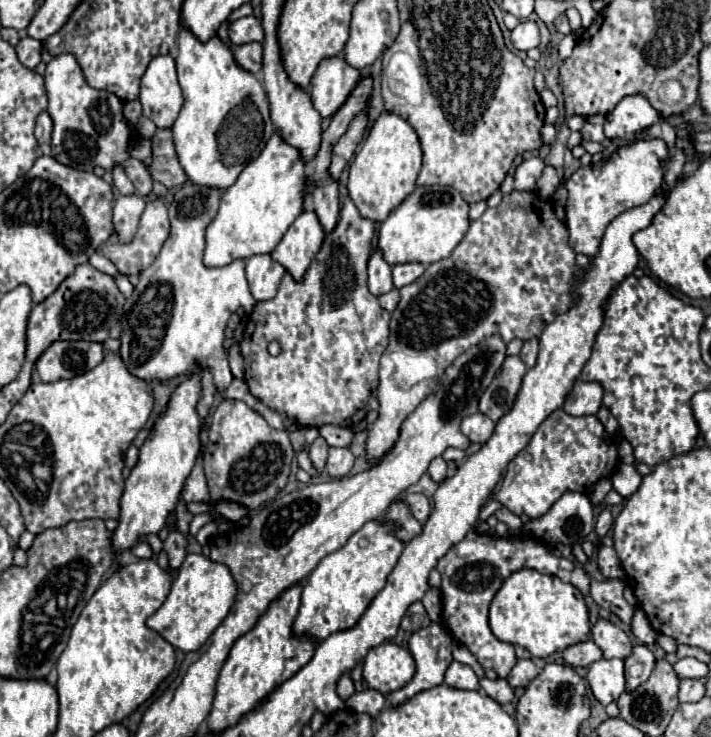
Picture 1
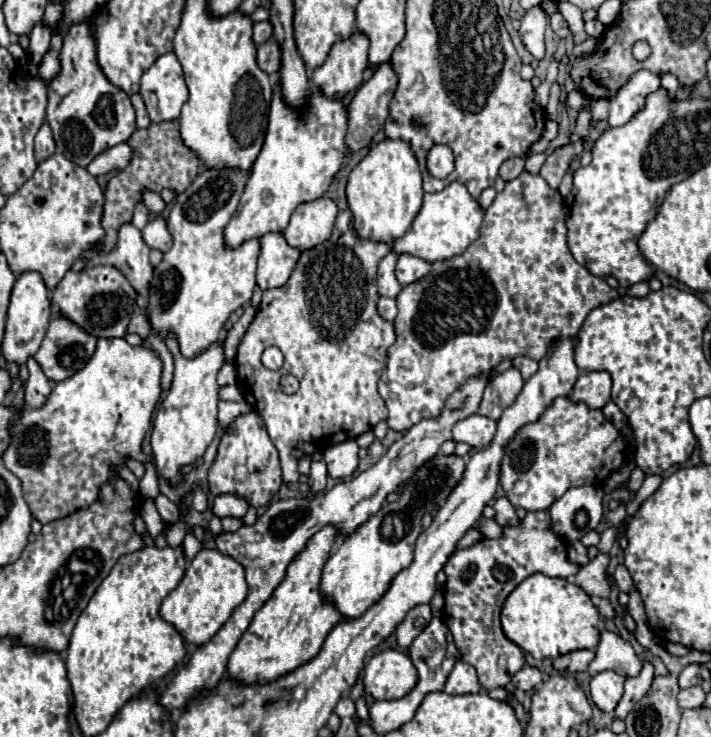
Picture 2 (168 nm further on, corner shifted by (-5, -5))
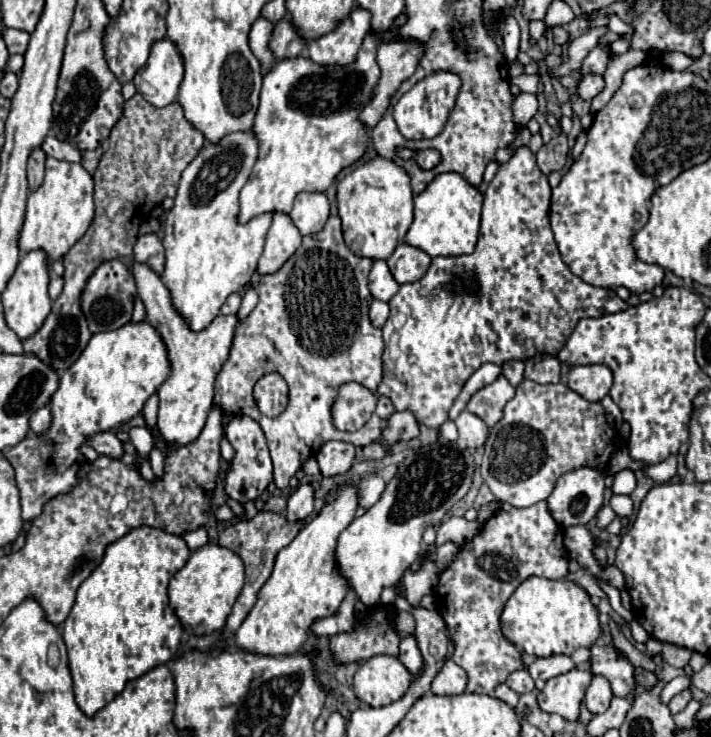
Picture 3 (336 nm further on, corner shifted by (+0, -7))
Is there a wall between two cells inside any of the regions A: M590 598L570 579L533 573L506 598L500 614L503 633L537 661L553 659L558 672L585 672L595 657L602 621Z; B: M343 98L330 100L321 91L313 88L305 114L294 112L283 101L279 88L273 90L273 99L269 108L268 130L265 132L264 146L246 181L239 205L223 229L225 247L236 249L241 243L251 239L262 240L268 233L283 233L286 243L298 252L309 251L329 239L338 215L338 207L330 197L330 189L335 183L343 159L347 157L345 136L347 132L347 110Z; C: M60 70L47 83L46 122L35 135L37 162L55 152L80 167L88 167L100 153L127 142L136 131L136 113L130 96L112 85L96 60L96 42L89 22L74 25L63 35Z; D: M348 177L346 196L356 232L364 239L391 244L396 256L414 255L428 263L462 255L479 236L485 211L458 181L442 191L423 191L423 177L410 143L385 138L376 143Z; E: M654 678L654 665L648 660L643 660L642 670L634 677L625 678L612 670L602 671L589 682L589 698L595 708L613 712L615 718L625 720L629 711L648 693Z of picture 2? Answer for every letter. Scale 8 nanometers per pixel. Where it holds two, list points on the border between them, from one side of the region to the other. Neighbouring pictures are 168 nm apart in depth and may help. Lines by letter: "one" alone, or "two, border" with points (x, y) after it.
A: two, border (594, 650), (588, 648), (572, 650), (560, 654), (554, 660)
B: two, border (329, 195), (320, 196), (311, 202), (300, 204), (291, 213), (283, 232)
C: two, border (47, 121), (51, 129), (56, 151)
D: two, border (425, 192), (422, 195), (420, 208), (406, 232), (398, 236), (391, 244)
E: two, border (626, 678), (621, 697), (613, 712)

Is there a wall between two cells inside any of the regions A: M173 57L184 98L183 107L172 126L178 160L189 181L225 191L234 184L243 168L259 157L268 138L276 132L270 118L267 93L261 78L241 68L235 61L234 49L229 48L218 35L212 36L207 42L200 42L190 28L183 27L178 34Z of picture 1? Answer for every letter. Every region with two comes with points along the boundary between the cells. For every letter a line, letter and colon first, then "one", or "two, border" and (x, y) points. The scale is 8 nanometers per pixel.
A: one

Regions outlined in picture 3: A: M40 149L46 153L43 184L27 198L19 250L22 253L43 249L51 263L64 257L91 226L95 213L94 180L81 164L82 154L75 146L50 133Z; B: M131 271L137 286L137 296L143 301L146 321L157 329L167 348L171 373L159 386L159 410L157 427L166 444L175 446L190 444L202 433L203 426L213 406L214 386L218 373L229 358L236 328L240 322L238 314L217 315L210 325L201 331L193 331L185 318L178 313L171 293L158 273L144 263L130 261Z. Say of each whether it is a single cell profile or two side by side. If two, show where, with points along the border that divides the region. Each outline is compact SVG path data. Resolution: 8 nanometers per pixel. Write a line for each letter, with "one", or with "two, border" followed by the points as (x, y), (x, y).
A: two, border (46, 156), (63, 159), (80, 162)
B: one

